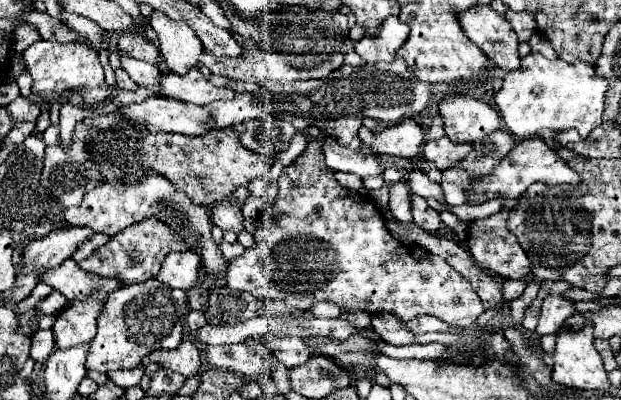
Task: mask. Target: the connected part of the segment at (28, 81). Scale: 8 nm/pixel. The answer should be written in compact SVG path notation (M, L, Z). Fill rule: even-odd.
M25 72L19 75L16 79L16 82L19 86L20 93L23 97L31 100L32 102L42 102L41 97L36 97L32 94L31 86L32 86L32 77L28 72Z

